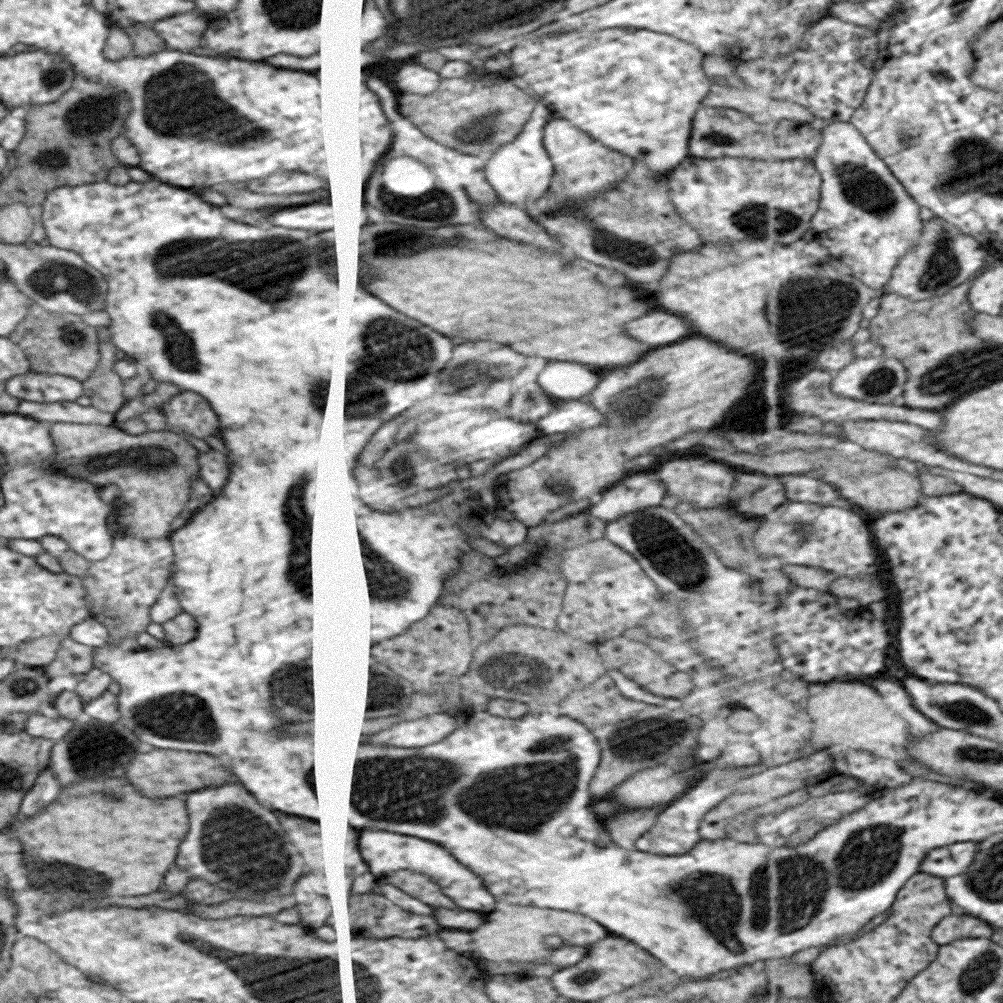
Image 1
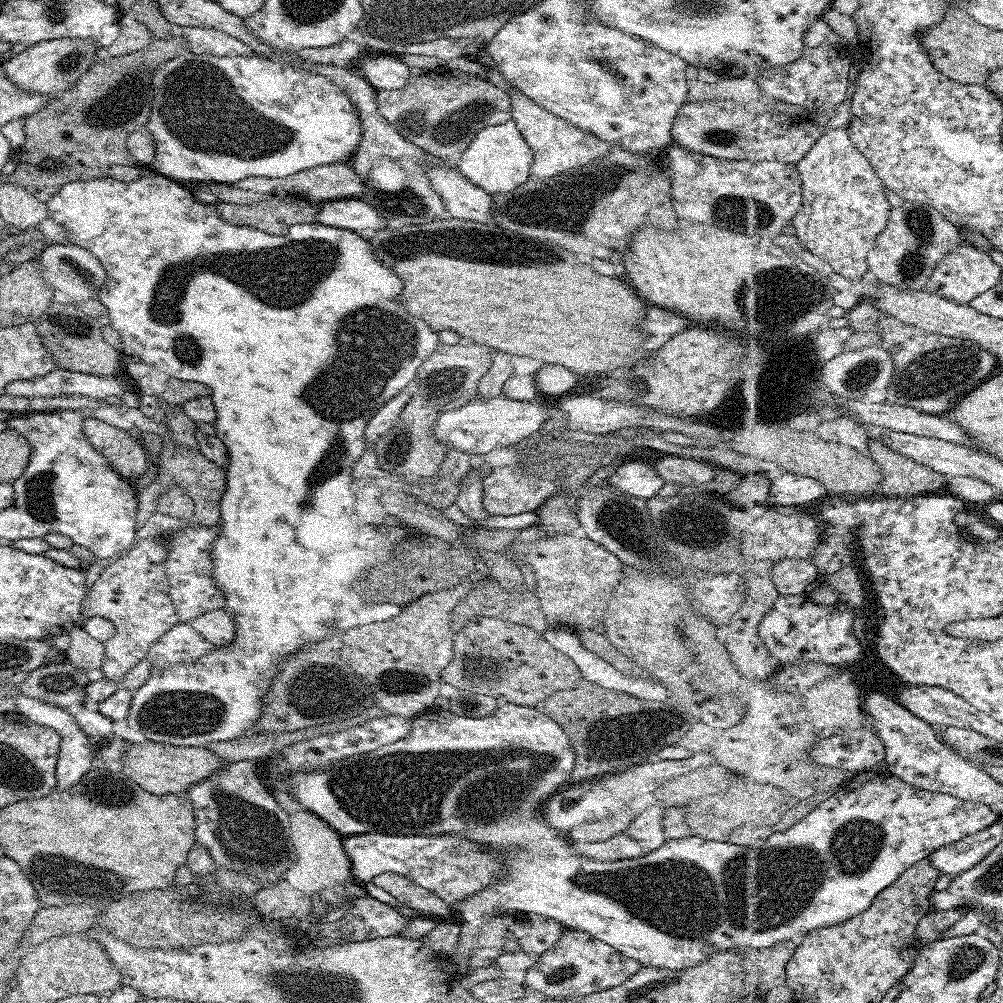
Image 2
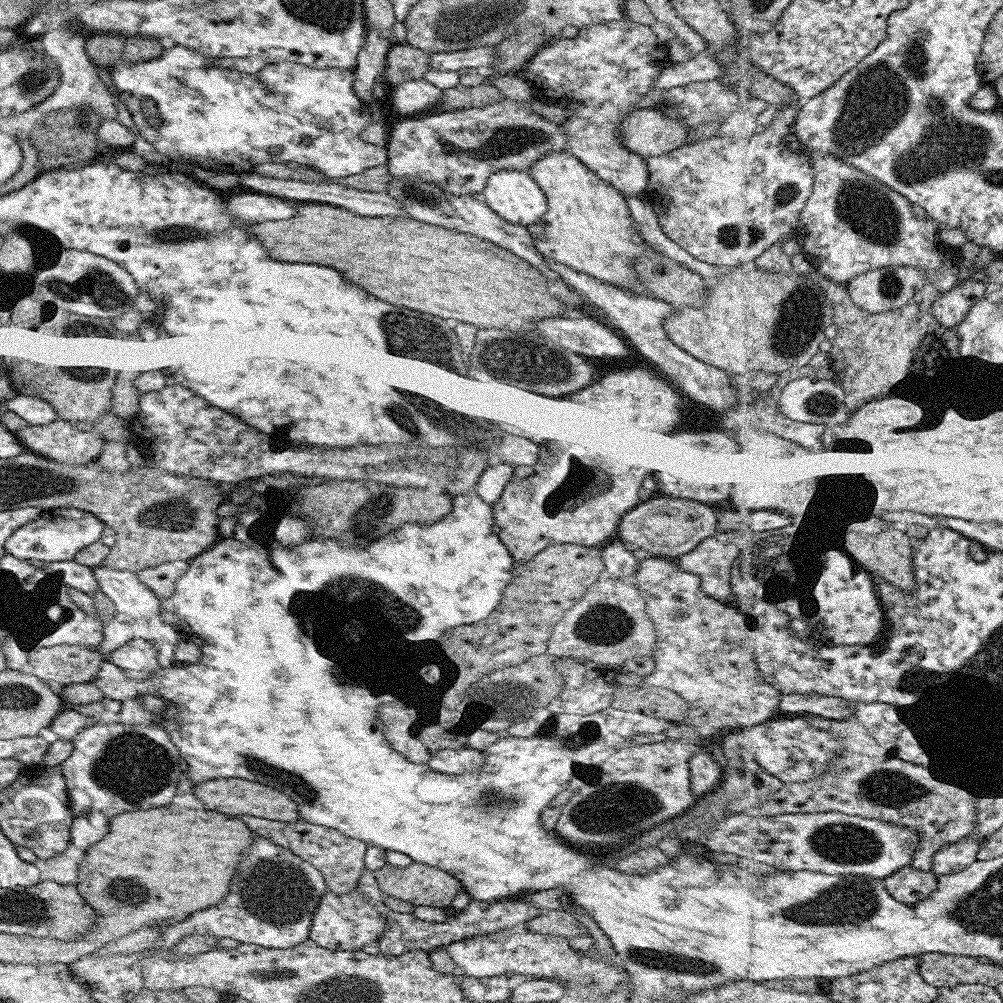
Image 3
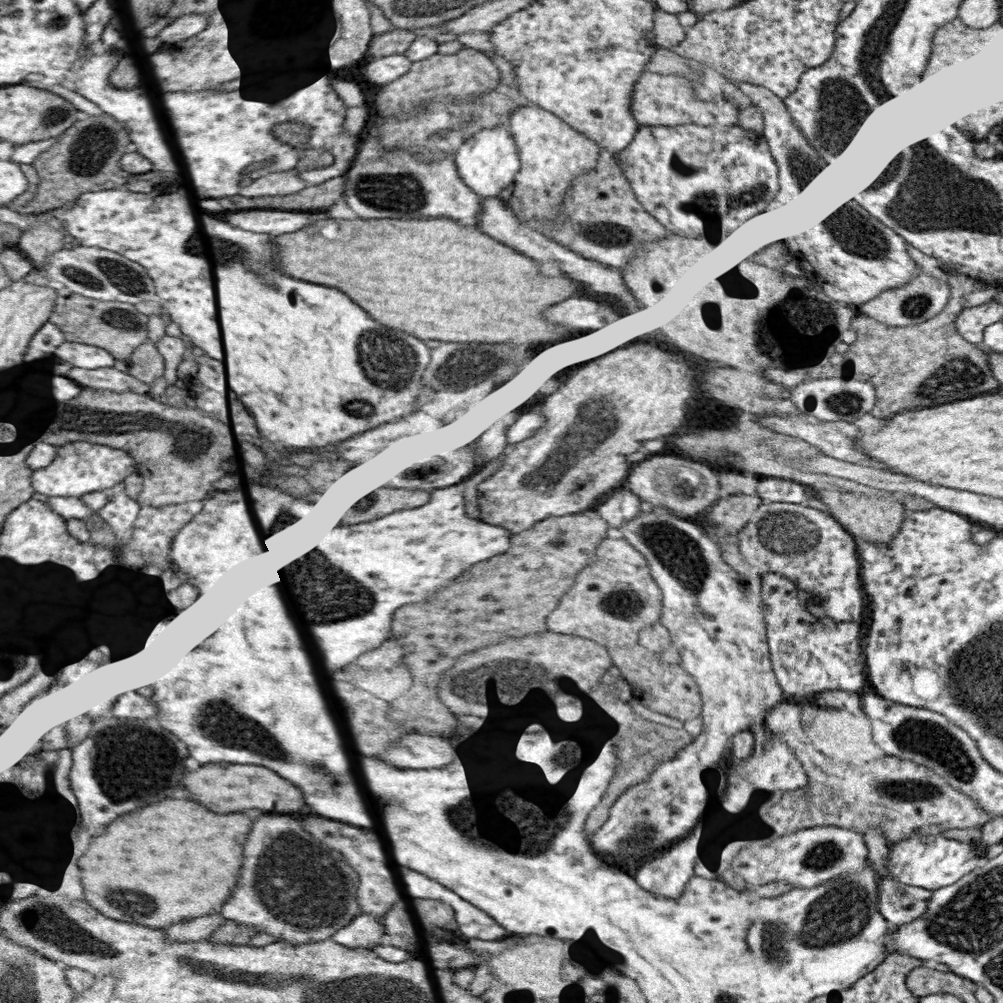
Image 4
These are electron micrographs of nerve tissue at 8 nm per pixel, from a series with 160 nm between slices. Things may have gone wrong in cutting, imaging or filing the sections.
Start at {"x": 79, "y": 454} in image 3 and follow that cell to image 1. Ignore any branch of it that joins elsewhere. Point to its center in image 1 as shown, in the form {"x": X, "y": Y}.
{"x": 65, "y": 412}

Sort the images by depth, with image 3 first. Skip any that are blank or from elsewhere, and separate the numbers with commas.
3, 4, 1, 2

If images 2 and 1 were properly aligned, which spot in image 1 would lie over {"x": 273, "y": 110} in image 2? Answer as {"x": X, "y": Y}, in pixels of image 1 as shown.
{"x": 259, "y": 110}

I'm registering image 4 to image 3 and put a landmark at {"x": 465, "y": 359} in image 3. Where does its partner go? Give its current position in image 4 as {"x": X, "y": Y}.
{"x": 431, "y": 378}

